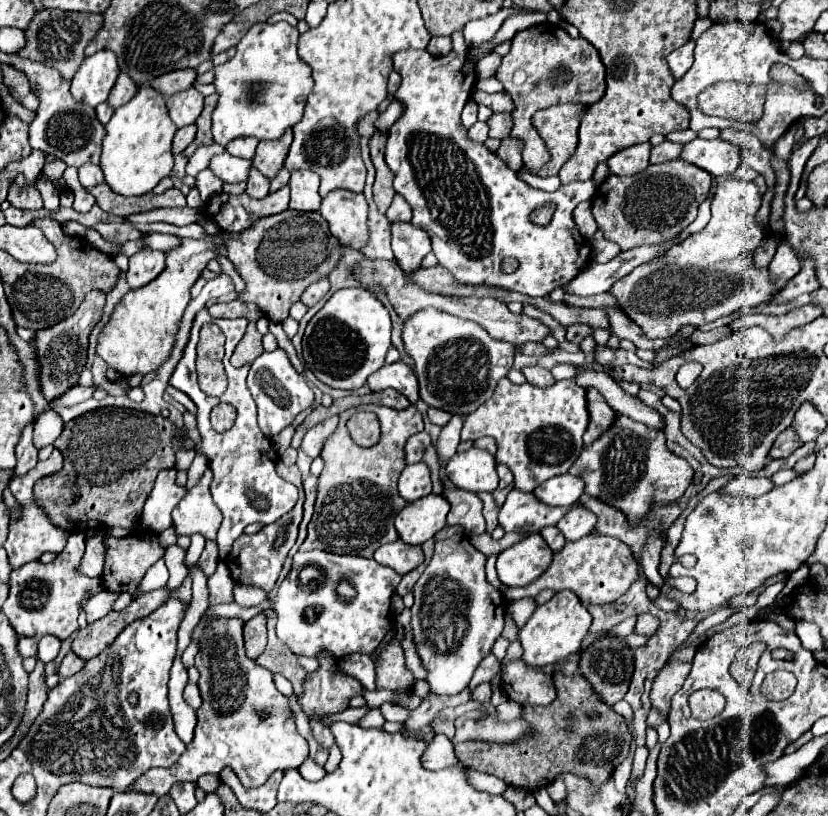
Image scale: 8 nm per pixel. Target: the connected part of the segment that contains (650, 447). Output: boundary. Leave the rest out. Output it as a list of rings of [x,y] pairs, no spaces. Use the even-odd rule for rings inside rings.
[[[619,413],[613,425],[599,439],[583,447],[569,473],[585,481],[587,495],[619,509],[631,525],[641,523],[651,513],[653,503],[677,503],[693,479],[691,465],[667,449],[661,431]]]

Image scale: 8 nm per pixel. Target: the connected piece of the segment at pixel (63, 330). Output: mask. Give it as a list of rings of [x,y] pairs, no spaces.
[[[91,291],[73,315],[65,317],[63,321],[59,321],[53,327],[39,329],[35,333],[33,349],[35,349],[37,361],[39,361],[39,385],[41,385],[41,393],[47,403],[51,403],[53,399],[61,397],[65,391],[69,391],[71,387],[77,385],[79,375],[87,365],[89,333],[101,321],[103,307],[105,307],[103,291]]]

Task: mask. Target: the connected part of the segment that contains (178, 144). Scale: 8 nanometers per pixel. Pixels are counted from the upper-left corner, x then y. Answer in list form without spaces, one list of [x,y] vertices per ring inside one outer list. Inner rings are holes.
[[[195,125],[181,127],[181,129],[175,133],[175,139],[173,139],[173,153],[181,153],[181,151],[185,151],[187,145],[195,139],[195,131],[197,131]]]

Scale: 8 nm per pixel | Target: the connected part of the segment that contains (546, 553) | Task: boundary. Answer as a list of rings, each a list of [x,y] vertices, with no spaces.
[[[531,533],[497,555],[497,577],[507,587],[533,583],[553,559],[553,551],[539,533]]]

